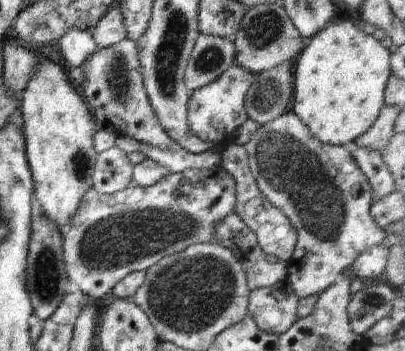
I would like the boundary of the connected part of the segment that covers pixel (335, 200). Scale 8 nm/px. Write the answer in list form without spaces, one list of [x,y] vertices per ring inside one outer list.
[[[287,110],[273,121],[261,124],[243,147],[259,191],[289,218],[291,225],[296,229],[295,249],[305,249],[305,255],[301,259],[289,261],[286,267],[285,279],[292,285],[298,298],[319,295],[333,285],[339,273],[349,272],[349,267],[364,249],[382,245],[387,233],[376,224],[370,214],[372,187],[344,146],[319,141],[304,121],[291,110]]]

